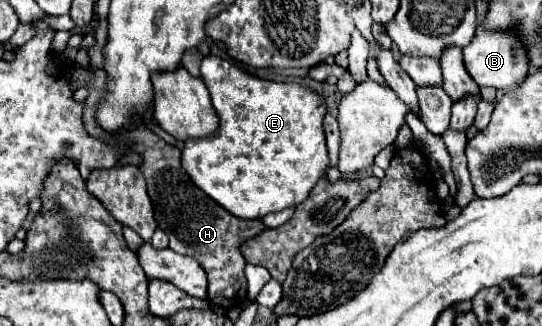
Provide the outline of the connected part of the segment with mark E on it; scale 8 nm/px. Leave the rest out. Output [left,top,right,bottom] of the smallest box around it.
[181,56,329,220]

